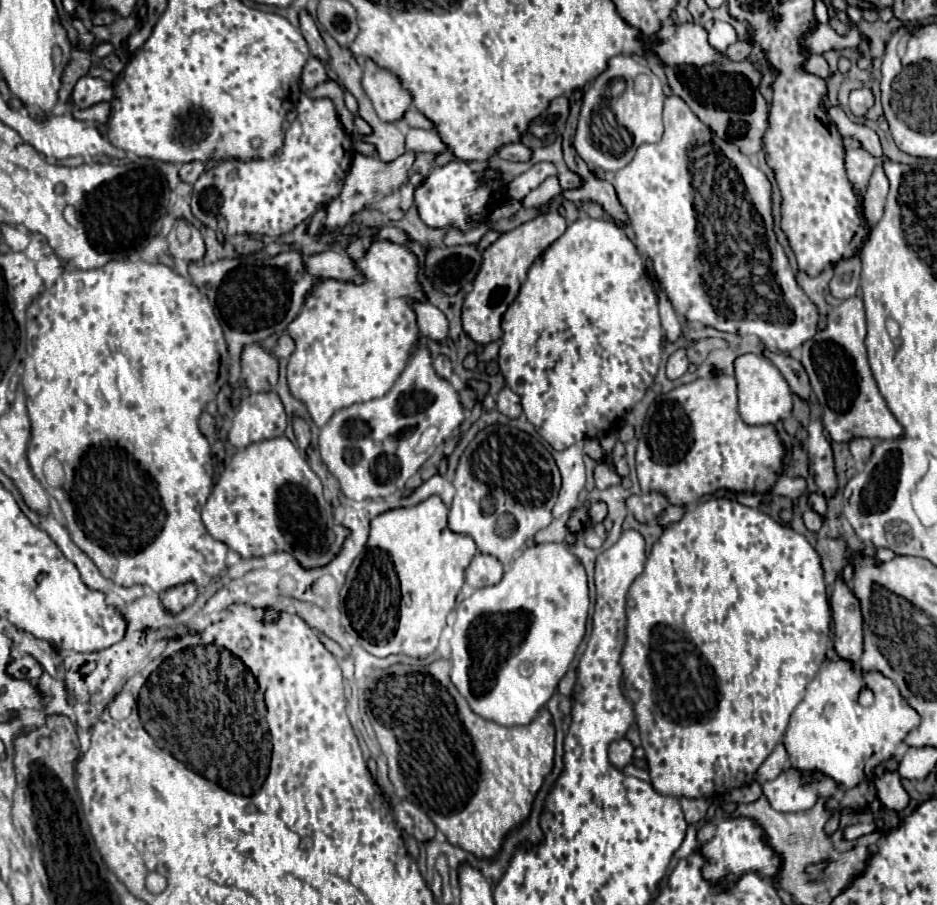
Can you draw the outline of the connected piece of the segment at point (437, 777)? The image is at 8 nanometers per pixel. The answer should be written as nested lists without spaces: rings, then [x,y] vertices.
[[[435,660],[433,664],[427,664],[427,666],[405,666],[405,664],[395,664],[383,672],[373,672],[371,676],[371,682],[369,682],[369,708],[367,708],[367,714],[369,714],[369,720],[373,724],[373,730],[377,734],[377,740],[379,740],[379,746],[383,750],[383,754],[387,756],[387,762],[389,762],[389,780],[391,784],[395,786],[395,792],[399,794],[399,798],[407,798],[415,804],[419,804],[419,808],[423,808],[427,812],[427,816],[433,820],[433,824],[447,836],[447,840],[471,854],[475,854],[479,860],[493,860],[503,844],[503,840],[507,838],[507,834],[511,830],[515,830],[517,826],[521,826],[531,810],[533,810],[533,804],[535,804],[535,798],[537,798],[537,792],[541,790],[543,786],[543,780],[551,774],[553,770],[553,758],[555,758],[555,728],[553,728],[553,722],[551,722],[551,714],[547,712],[547,708],[543,708],[539,712],[539,716],[527,724],[527,726],[499,726],[495,722],[489,722],[481,716],[477,716],[467,700],[457,692],[457,688],[453,686],[453,682],[449,680],[449,672],[451,672],[451,664],[447,660]]]

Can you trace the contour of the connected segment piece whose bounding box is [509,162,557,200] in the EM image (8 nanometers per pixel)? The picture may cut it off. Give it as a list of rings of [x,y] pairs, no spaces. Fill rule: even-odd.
[[[539,162],[509,184],[509,194],[515,200],[523,200],[525,194],[535,190],[549,176],[557,176],[557,166],[553,162]]]

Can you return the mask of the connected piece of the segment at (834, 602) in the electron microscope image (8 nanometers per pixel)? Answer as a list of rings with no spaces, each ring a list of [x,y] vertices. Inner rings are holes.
[[[843,576],[835,580],[829,602],[835,624],[833,646],[841,658],[847,658],[857,666],[863,654],[863,616],[857,596],[845,584]]]

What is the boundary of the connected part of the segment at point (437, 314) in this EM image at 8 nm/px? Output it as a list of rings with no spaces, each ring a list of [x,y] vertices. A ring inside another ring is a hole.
[[[411,300],[413,310],[417,312],[417,322],[419,322],[419,332],[431,340],[443,342],[447,338],[447,318],[445,314],[435,308],[429,302],[419,302],[419,300]]]

